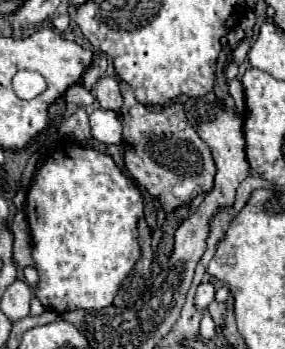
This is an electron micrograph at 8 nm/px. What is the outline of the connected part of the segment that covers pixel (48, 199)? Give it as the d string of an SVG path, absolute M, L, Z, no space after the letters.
M69 146L67 150L57 152L53 160L45 160L27 194L27 220L33 238L33 260L39 272L35 296L43 302L43 306L55 310L57 314L77 308L101 310L111 306L121 282L141 256L137 240L137 220L141 216L141 192L133 180L115 166L111 156L81 146Z

